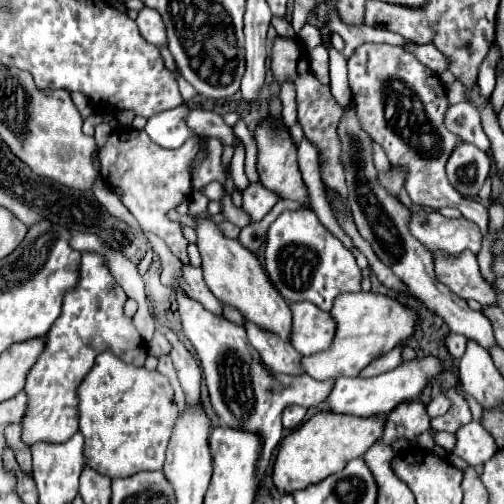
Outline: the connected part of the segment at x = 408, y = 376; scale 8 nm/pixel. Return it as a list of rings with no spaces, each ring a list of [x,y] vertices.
[[[424,358],[424,360],[412,360],[402,362],[398,368],[372,376],[372,378],[338,378],[334,390],[326,398],[328,410],[338,414],[350,414],[356,418],[372,418],[372,416],[384,416],[390,410],[394,410],[404,400],[414,400],[420,396],[422,388],[428,384],[428,380],[436,374],[440,374],[442,364],[436,358]]]

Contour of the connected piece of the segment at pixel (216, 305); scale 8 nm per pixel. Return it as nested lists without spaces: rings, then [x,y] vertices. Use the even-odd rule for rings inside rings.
[[[182,264],[182,276],[176,280],[180,284],[180,288],[196,298],[198,302],[202,302],[204,308],[208,308],[214,314],[222,314],[222,304],[220,300],[208,290],[204,278],[202,278],[202,268],[194,268],[192,264]]]

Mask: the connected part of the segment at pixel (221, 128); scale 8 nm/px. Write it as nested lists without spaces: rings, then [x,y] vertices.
[[[190,108],[188,110],[188,116],[184,118],[186,126],[190,130],[194,130],[200,138],[206,138],[206,136],[214,136],[214,138],[220,138],[228,144],[234,144],[234,132],[232,128],[222,120],[220,114],[212,112],[212,110],[206,110],[206,108]]]

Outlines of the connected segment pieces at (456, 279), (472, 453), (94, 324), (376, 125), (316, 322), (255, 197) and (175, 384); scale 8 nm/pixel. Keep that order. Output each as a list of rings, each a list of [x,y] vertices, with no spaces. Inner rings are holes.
[[[460,254],[460,258],[436,258],[434,272],[444,286],[448,286],[454,294],[464,300],[478,300],[482,306],[498,304],[496,292],[492,286],[482,278],[478,260],[474,254]]]
[[[472,420],[466,426],[462,426],[456,432],[456,438],[458,438],[458,442],[456,442],[454,452],[460,458],[464,458],[470,466],[482,466],[498,450],[492,434],[476,420]]]
[[[82,252],[78,286],[66,292],[62,314],[46,334],[44,350],[26,378],[24,390],[28,394],[28,410],[22,422],[22,440],[26,444],[32,446],[40,440],[66,442],[74,432],[78,432],[76,390],[84,376],[92,370],[94,358],[100,354],[100,350],[112,350],[124,362],[144,366],[148,350],[132,318],[124,314],[124,304],[126,294],[112,276],[108,260],[98,252]],[[96,338],[100,340],[98,346],[94,346]]]
[[[360,44],[348,60],[348,78],[352,88],[352,100],[358,108],[358,118],[364,130],[384,148],[392,166],[406,170],[406,192],[414,204],[428,208],[458,208],[466,220],[478,224],[482,234],[488,232],[488,210],[476,200],[462,198],[446,178],[448,154],[464,142],[458,134],[446,130],[444,114],[450,106],[446,90],[440,78],[426,68],[418,58],[400,46],[390,44]],[[386,112],[394,112],[394,126],[386,118]]]
[[[292,302],[290,344],[302,356],[326,350],[334,338],[336,324],[328,312],[316,308],[312,302]]]
[[[250,182],[250,186],[244,190],[242,208],[252,216],[254,222],[260,222],[276,204],[276,200],[278,196],[272,190],[266,190],[260,182]]]
[[[168,354],[158,356],[158,372],[160,372],[160,374],[164,374],[164,376],[170,380],[170,384],[172,384],[172,388],[174,388],[174,392],[176,392],[176,398],[184,398],[184,392],[182,392],[182,388],[180,388],[178,378],[176,378],[174,364],[172,364],[172,360],[170,360],[170,356],[168,356]]]

